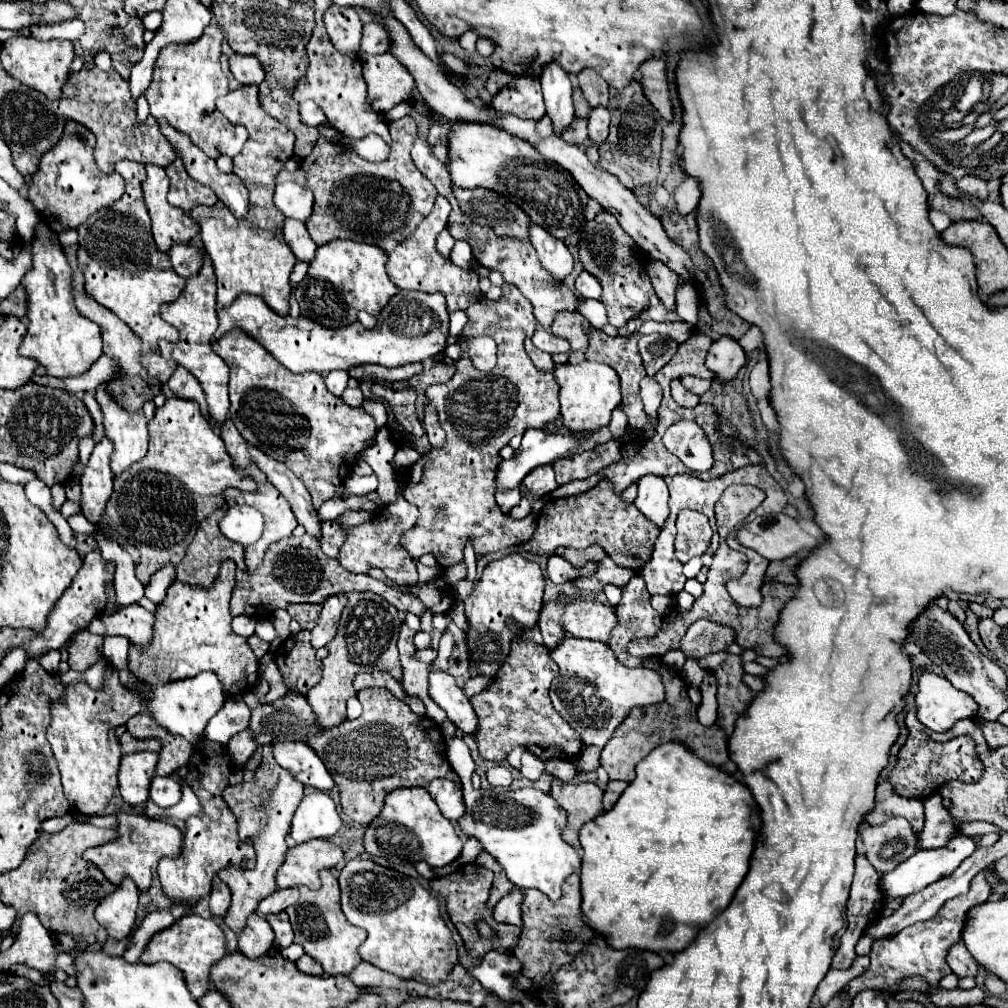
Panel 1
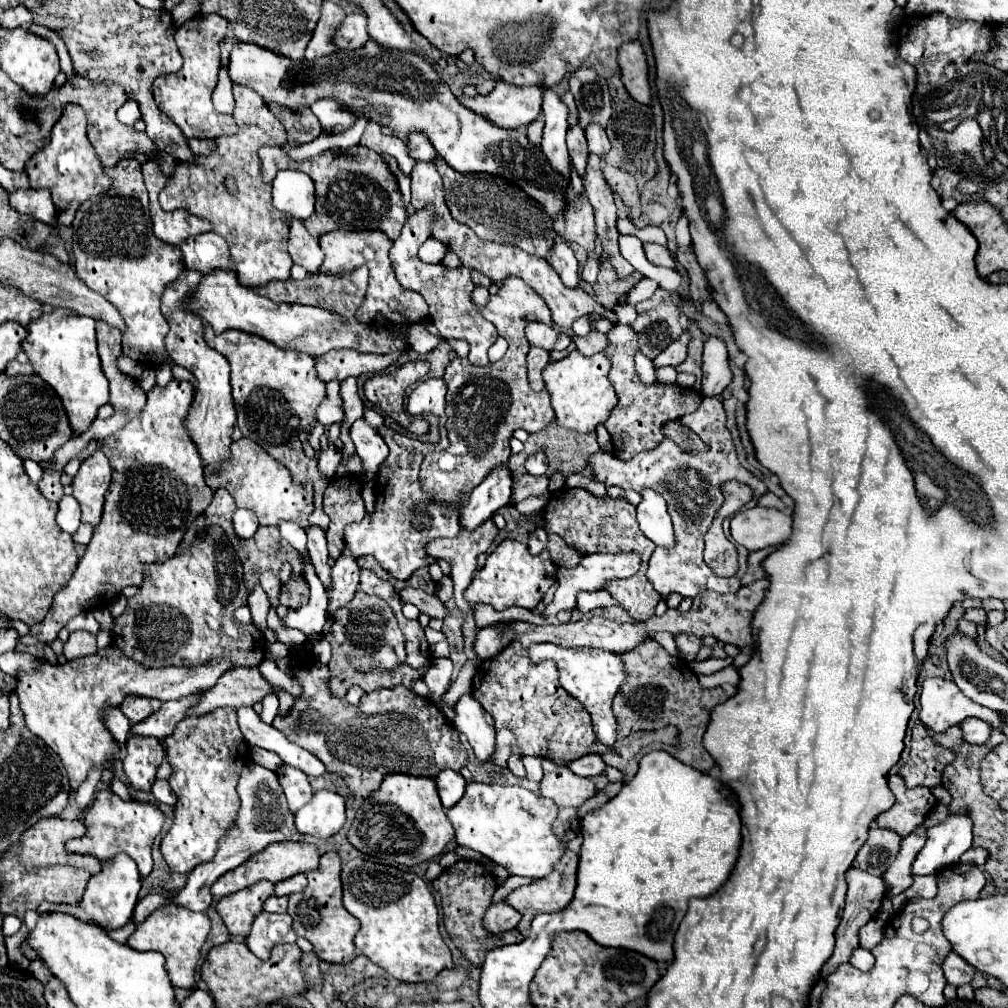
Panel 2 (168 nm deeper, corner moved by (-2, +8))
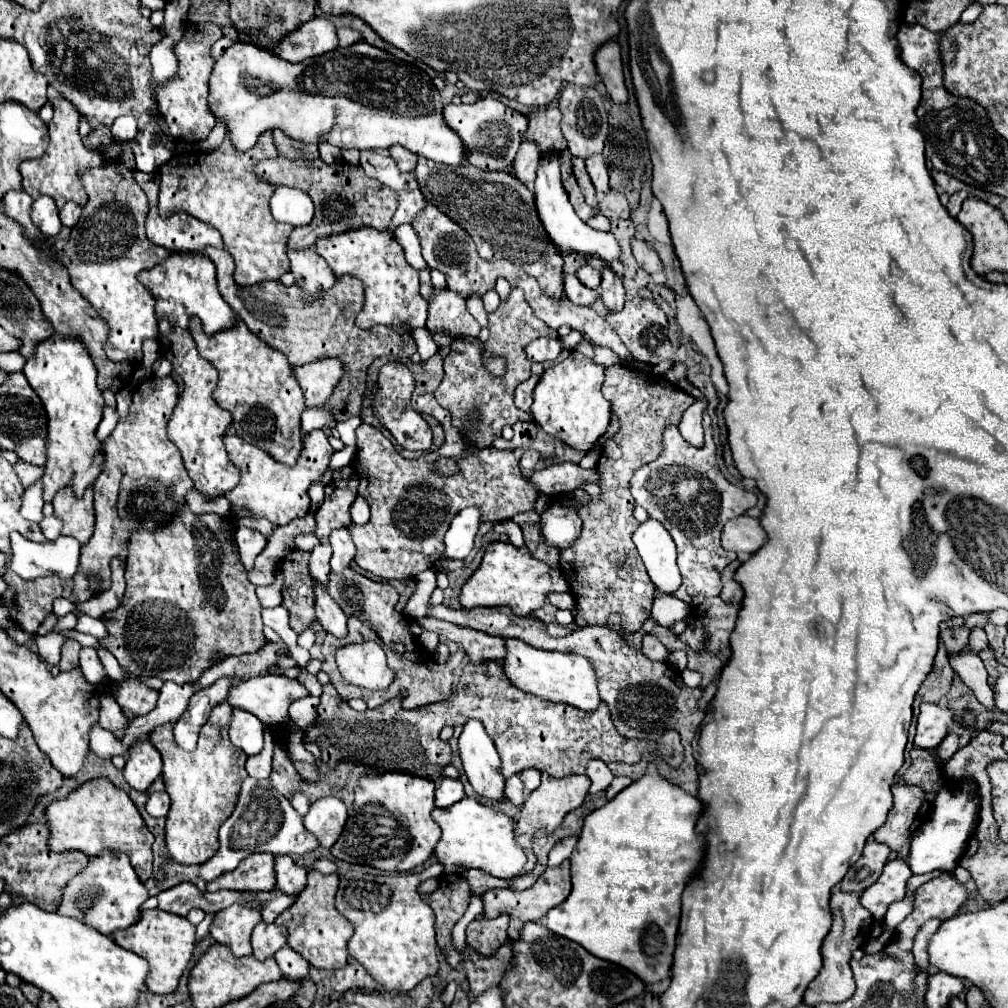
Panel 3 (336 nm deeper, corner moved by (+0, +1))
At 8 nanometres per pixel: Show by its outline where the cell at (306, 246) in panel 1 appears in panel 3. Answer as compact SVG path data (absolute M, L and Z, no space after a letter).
M314 248L288 250L288 258L292 264L292 274L296 276L296 284L310 296L334 286L336 276Z

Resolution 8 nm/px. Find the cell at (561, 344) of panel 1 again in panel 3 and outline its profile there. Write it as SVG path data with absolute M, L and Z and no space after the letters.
M536 338L526 346L526 354L530 360L536 362L548 362L556 360L562 350L562 344L558 338Z

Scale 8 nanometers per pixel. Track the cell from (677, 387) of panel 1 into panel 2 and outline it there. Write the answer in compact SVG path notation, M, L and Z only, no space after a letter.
M660 367L660 369L656 369L656 377L664 385L674 385L676 383L676 371L674 371L674 367Z

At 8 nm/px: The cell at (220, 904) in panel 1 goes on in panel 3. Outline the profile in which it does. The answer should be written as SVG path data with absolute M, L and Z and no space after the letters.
M254 854L240 862L234 872L210 882L208 892L238 890L238 892L266 892L276 888L276 870L272 854Z

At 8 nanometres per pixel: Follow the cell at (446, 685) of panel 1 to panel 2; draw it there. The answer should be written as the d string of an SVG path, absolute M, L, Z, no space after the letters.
M470 693L462 695L456 703L454 727L466 735L478 761L484 763L492 759L492 753L496 751L494 721Z

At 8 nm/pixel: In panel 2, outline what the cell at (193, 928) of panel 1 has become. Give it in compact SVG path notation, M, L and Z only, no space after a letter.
M164 905L148 915L130 935L128 945L136 951L158 951L166 959L166 969L174 987L190 989L194 985L194 969L200 957L200 947L210 933L210 919L204 913L194 913L178 905Z

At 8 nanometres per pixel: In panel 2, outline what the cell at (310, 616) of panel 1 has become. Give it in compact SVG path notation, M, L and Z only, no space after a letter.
M296 577L290 583L282 585L280 605L286 605L290 609L298 609L306 603L308 603L308 583L304 577Z

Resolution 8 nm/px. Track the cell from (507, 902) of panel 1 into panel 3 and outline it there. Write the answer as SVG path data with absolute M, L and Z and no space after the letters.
M502 914L498 918L492 918L492 920L486 920L486 918L480 918L480 920L474 920L468 930L466 930L466 942L476 948L480 954L494 954L496 948L500 948L508 934L508 920L510 916Z

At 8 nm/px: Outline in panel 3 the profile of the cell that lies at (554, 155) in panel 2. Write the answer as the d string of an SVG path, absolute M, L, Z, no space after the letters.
M546 152L538 164L538 178L536 178L536 202L538 202L538 216L548 232L548 236L552 236L554 244L558 244L558 248L562 252L578 252L578 254L590 254L590 256L598 256L606 262L620 262L622 250L618 240L612 236L612 232L598 232L592 230L586 222L582 222L578 218L578 214L574 212L566 190L562 186L562 176L560 176L560 154L558 152Z

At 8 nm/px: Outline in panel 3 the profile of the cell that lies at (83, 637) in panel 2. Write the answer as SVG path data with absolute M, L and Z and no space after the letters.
M66 640L62 646L62 660L60 660L60 670L72 670L78 666L78 652L82 650L82 644L76 640Z

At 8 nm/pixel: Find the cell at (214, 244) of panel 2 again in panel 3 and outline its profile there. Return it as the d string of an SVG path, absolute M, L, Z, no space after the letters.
M204 248L202 254L216 264L218 272L218 290L222 298L242 316L242 322L262 338L270 348L282 352L290 364L302 366L308 362L316 362L322 358L340 358L346 362L346 380L338 384L334 396L326 404L334 404L338 408L338 420L348 420L352 416L360 416L362 408L362 394L366 388L366 370L368 366L382 356L394 358L410 358L416 352L416 342L412 334L398 332L386 326L374 326L370 330L362 330L354 324L358 312L364 304L364 286L362 280L354 276L342 276L336 284L318 296L306 296L296 284L284 286L282 282L262 282L250 288L236 286L234 274L234 260L224 248Z

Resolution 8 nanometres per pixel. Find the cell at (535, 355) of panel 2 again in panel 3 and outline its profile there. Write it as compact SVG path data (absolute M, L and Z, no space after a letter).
M532 374L528 380L524 380L524 382L516 388L516 398L514 398L514 402L516 402L518 408L530 412L530 408L532 408L532 390L534 390L536 382L538 382L538 376Z

